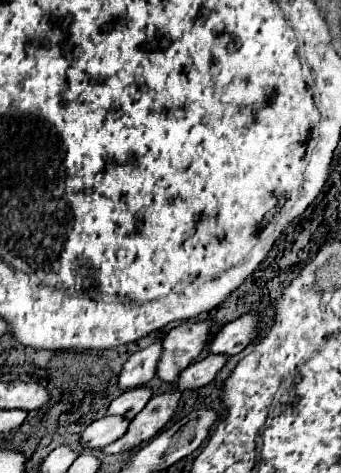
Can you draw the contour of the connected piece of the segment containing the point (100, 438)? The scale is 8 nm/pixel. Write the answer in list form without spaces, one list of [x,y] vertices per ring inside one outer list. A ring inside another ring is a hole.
[[[106,415],[102,419],[96,419],[90,423],[82,433],[82,445],[88,449],[102,449],[114,441],[118,441],[132,419],[126,419],[122,415]]]

